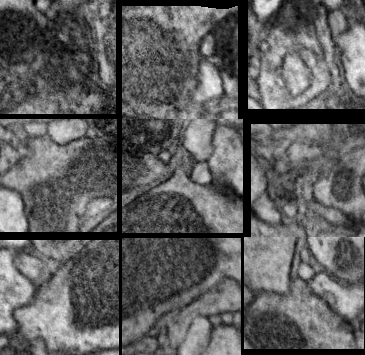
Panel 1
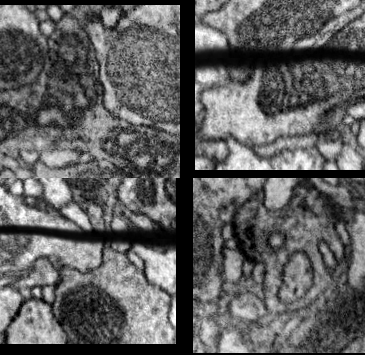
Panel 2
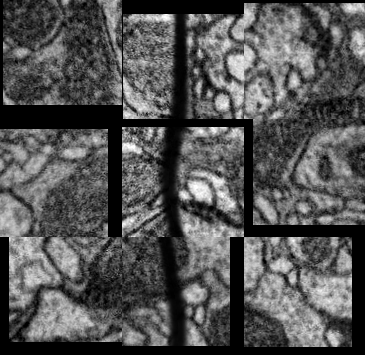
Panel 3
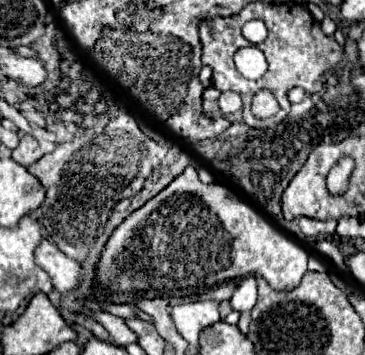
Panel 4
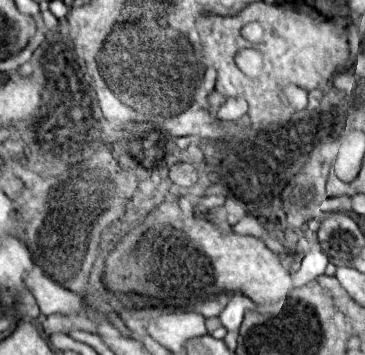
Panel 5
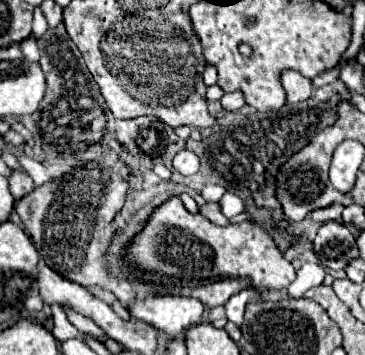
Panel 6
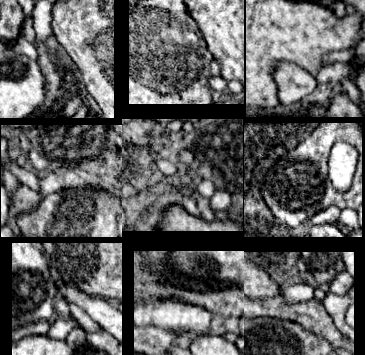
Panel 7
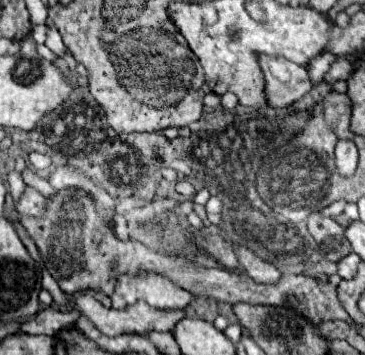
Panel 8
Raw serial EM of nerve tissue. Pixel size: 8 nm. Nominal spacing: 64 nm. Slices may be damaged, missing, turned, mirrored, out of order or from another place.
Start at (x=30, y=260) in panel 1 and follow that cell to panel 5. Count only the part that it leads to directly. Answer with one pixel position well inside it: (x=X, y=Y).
(x=50, y=299)

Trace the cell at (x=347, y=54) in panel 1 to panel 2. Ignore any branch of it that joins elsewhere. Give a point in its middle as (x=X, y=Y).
(x=364, y=257)

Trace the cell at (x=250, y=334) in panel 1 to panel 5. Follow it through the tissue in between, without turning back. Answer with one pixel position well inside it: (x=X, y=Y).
(x=305, y=329)

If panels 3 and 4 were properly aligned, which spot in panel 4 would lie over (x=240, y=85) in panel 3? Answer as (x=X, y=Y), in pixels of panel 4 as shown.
(x=251, y=80)

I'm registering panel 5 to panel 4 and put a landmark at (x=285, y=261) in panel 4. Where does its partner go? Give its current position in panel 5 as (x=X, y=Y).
(x=270, y=283)

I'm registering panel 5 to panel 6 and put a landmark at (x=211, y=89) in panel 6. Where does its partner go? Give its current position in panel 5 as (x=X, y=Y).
(x=207, y=100)

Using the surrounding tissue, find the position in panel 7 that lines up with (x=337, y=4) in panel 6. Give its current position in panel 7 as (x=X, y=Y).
(x=339, y=3)

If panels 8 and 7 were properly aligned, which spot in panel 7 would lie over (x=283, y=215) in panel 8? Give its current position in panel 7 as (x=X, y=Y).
(x=280, y=219)

